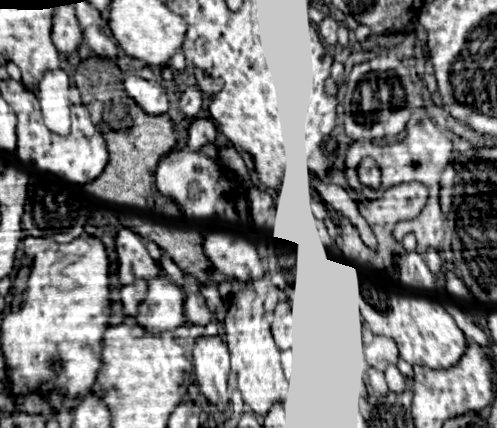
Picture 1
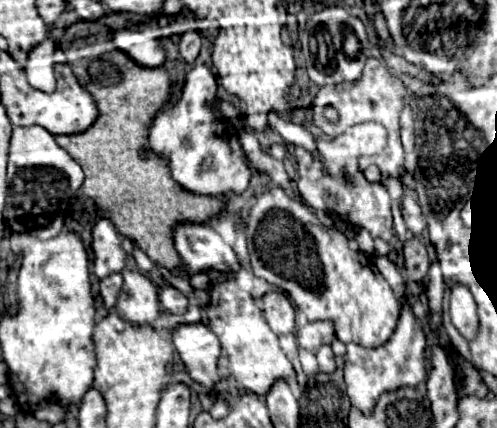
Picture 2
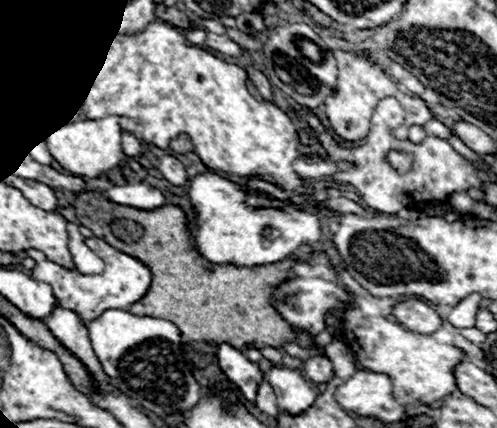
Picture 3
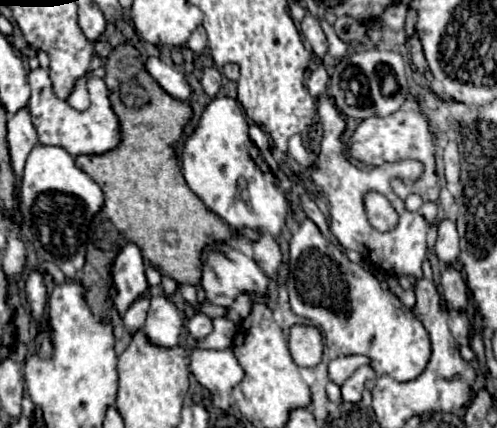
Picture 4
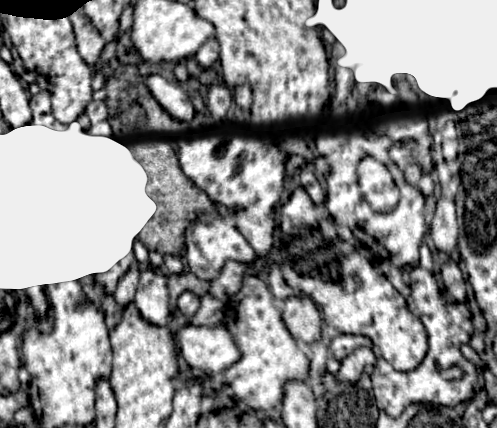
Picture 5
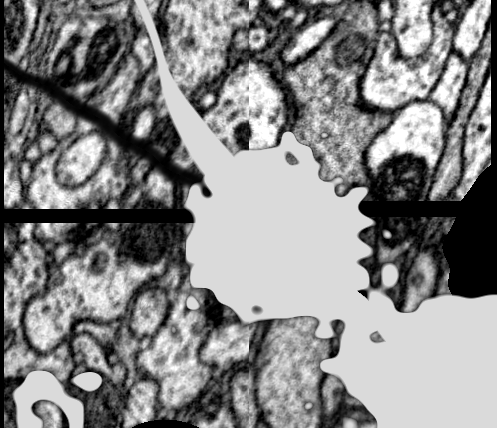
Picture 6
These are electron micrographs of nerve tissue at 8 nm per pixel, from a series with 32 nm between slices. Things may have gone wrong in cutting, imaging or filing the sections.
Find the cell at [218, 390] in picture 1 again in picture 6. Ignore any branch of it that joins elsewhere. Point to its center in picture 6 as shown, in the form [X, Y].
[229, 344]

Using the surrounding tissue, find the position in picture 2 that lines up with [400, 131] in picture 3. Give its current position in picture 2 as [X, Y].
[364, 157]

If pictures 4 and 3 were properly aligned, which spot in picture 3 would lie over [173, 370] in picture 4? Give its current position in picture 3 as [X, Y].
[329, 420]

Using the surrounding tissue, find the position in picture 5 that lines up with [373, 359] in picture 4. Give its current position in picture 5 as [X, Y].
[372, 343]

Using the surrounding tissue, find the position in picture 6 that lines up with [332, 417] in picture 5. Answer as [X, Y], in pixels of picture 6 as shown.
[107, 412]

